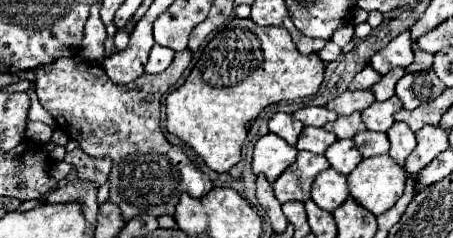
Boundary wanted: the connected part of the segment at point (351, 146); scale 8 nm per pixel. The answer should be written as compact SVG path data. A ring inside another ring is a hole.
M336 140L336 142L326 150L324 156L328 158L330 166L332 166L336 172L344 174L344 176L348 176L348 174L360 164L360 160L362 160L362 154L358 152L354 140Z

